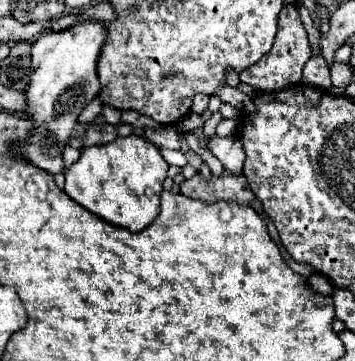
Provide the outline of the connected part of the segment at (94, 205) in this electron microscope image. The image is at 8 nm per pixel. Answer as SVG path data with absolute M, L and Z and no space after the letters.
M130 134L126 138L116 138L110 144L82 150L78 162L64 172L64 192L102 220L130 232L140 232L158 216L166 172L168 162L162 158L160 150L146 138Z

